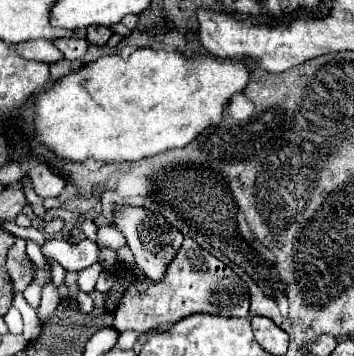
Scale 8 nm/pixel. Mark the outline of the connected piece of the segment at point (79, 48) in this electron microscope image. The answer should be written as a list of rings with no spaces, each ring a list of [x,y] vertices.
[[[77,36],[59,38],[59,40],[53,40],[53,44],[61,50],[63,58],[67,58],[67,60],[77,60],[77,58],[81,58],[87,52],[85,38],[77,38]]]

